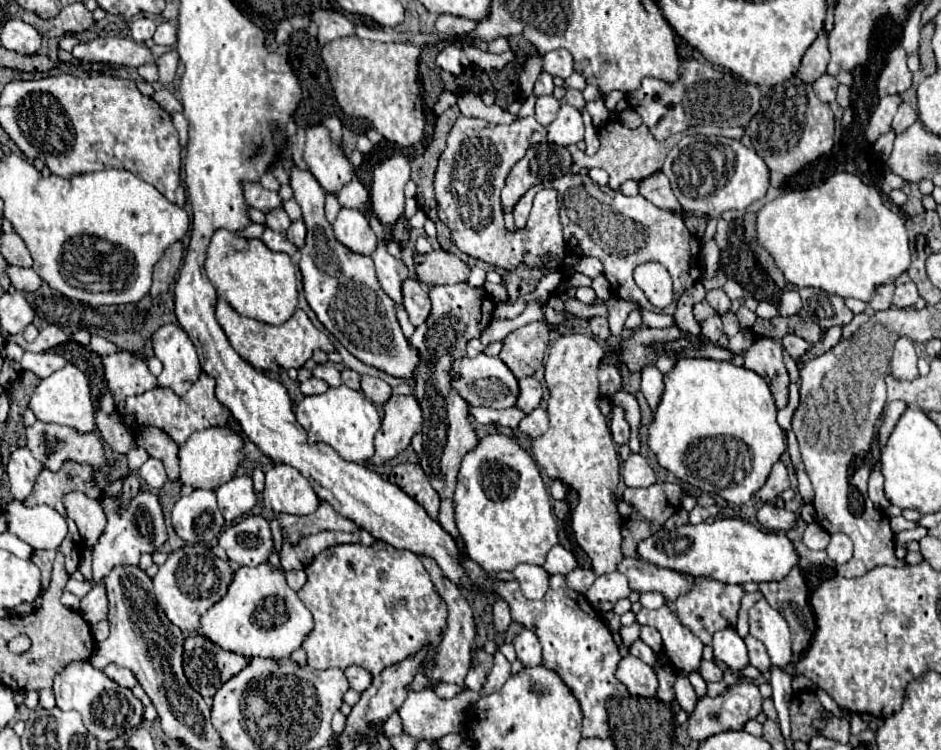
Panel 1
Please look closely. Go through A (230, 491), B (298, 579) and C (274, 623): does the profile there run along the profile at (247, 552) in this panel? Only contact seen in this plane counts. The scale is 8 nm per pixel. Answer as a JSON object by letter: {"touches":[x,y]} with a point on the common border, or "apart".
{"A":{"touches":[237,519]},"B":"apart","C":{"touches":[255,565]}}

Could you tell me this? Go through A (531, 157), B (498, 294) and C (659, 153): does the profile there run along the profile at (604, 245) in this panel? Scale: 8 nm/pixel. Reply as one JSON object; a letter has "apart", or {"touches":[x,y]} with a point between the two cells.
{"A":{"touches":[559,177]},"B":"apart","C":{"touches":[612,188]}}

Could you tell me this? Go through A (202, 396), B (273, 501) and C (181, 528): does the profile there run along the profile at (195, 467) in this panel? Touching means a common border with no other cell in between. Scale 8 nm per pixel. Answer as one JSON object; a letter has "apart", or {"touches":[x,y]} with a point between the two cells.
{"A":{"touches":[203,429]},"B":"apart","C":{"touches":[205,489]}}

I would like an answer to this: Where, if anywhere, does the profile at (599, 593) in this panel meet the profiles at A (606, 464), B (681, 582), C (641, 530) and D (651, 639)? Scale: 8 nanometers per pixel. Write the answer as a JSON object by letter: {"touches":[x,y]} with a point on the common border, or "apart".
{"A":{"touches":[605,571]},"B":{"touches":[626,579]},"C":"apart","D":"apart"}

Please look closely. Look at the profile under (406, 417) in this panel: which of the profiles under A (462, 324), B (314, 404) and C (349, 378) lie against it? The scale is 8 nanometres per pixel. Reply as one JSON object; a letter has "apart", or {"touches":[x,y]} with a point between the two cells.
{"A":{"touches":[421,411]},"B":{"touches":[373,439]},"C":"apart"}

